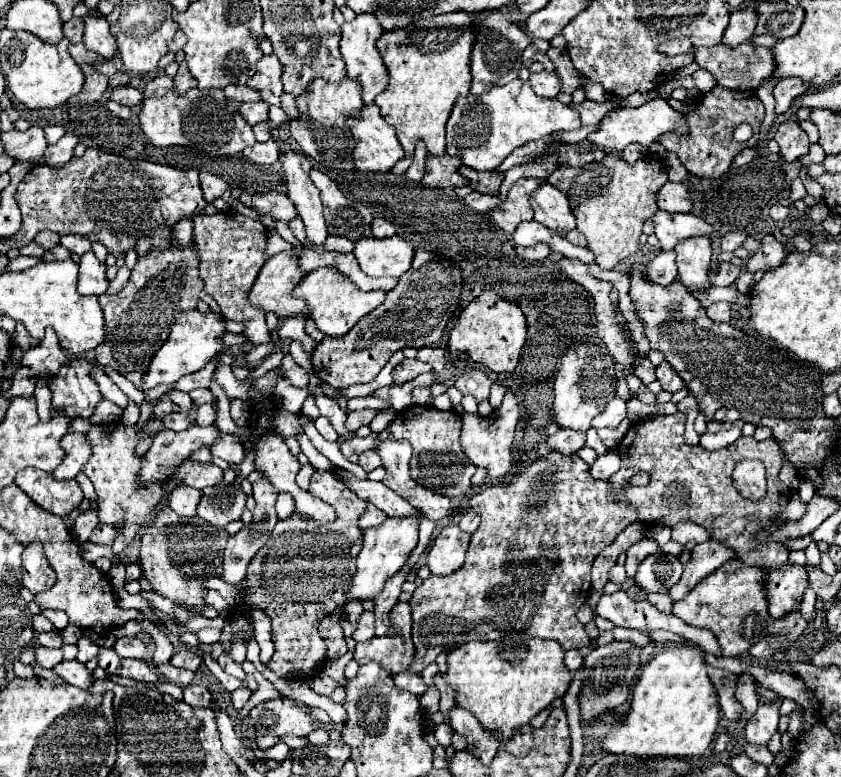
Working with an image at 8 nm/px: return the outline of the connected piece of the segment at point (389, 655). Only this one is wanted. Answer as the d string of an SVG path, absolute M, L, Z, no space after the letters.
M397 602L391 610L391 626L385 636L357 642L353 652L353 660L359 664L377 662L391 674L407 670L413 658L415 646L411 640L411 608L405 602Z

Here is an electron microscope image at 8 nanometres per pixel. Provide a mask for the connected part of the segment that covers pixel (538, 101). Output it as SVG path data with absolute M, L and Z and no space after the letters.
M519 78L505 84L505 86L487 86L487 90L481 96L459 96L457 102L453 104L449 122L447 122L447 154L449 156L459 156L465 166L473 166L475 170L497 170L499 164L509 156L515 148L549 136L555 130L573 130L579 128L581 120L575 108L559 102L557 98L543 98L537 96L529 82L521 82Z

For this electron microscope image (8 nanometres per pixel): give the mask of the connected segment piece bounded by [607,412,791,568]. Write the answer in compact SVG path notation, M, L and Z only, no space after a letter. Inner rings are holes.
M675 412L671 416L653 416L647 418L643 422L637 422L621 440L617 452L621 456L621 468L617 474L613 474L607 482L611 484L611 494L615 494L613 498L621 504L631 506L637 512L637 520L641 524L665 524L665 526L673 526L677 522L683 522L689 518L689 522L697 522L703 528L707 528L707 532L711 534L711 540L729 546L731 550L735 550L735 556L741 558L747 564L755 564L761 568L777 568L783 566L787 562L787 554L789 548L787 544L791 540L783 540L783 542L775 542L775 540L767 540L763 542L759 538L759 532L771 532L771 530L779 530L781 526L785 526L785 520L779 520L777 514L779 510L789 502L789 488L779 480L779 470L781 470L781 448L779 444L769 438L765 442L757 442L753 436L741 436L737 442L733 442L733 446L721 448L721 450L705 450L703 446L689 446L683 442L683 424L685 424L685 414ZM739 460L761 460L767 468L767 486L769 490L777 490L777 492L767 492L765 498L761 498L759 502L751 502L747 498L743 498L731 480L731 472L735 468L735 464ZM647 470L651 474L651 482L645 488L635 488L629 484L629 478L635 472L643 472Z

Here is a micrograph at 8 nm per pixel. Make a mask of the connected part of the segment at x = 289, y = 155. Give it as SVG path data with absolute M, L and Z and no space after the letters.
M283 150L283 174L287 180L287 196L299 210L299 218L305 224L307 240L315 246L323 246L327 240L327 228L321 214L319 190L309 178L311 162L303 154Z

